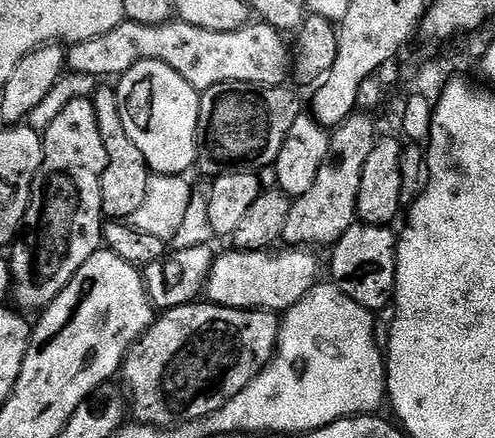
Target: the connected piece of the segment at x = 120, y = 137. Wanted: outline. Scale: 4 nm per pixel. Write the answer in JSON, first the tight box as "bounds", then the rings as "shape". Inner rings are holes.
{"bounds":[92,86,152,221],"shape":[[[113,86],[102,87],[98,92],[93,92],[92,98],[104,149],[108,153],[102,178],[102,214],[110,221],[128,221],[144,203],[152,172],[150,166],[144,161],[144,153],[140,153],[140,149],[132,145],[132,137],[124,133],[124,121],[120,121],[117,90]]]}

